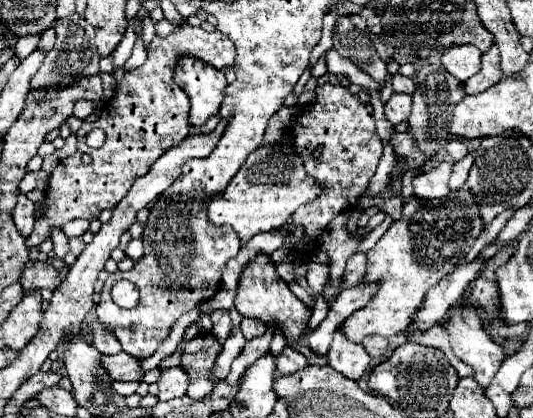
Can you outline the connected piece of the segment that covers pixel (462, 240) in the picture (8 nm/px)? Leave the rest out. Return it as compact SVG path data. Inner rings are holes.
M469 189L451 191L447 197L431 201L413 197L403 205L403 219L395 221L367 253L363 283L377 283L379 289L363 309L345 319L341 325L345 337L353 343L361 343L369 335L391 339L393 335L407 331L413 313L425 299L425 293L457 267L481 231L483 221L479 219L479 205Z

